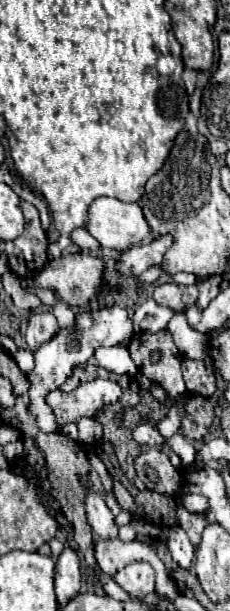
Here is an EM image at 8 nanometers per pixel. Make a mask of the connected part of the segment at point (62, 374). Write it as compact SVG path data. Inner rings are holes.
M109 307L109 309L99 309L99 311L89 311L89 313L81 313L77 317L77 327L75 327L75 335L73 339L67 335L69 331L61 329L57 333L57 337L53 341L41 345L37 351L35 351L35 367L31 373L27 373L27 379L29 379L29 411L31 415L35 417L35 423L37 427L43 431L43 433L55 433L55 431L61 431L57 419L55 419L55 413L53 409L47 405L45 401L46 395L49 391L59 389L69 376L73 373L75 365L81 365L85 363L93 351L97 347L111 347L123 343L123 341L129 341L133 337L133 325L131 325L131 319L127 317L127 311L121 309L121 307ZM109 325L109 329L105 331L103 327Z

